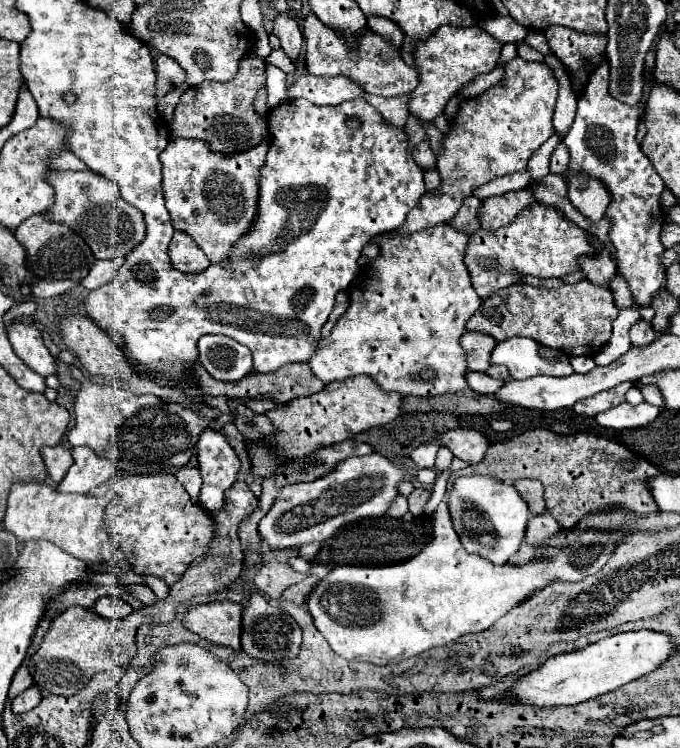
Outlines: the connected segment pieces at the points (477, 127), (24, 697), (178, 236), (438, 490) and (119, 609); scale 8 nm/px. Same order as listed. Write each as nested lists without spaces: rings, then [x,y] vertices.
[[[515,57],[513,61],[509,61],[505,71],[507,71],[505,79],[503,79],[505,89],[491,87],[485,93],[481,93],[479,97],[463,101],[459,113],[451,121],[449,133],[443,139],[445,151],[437,157],[437,171],[441,175],[441,187],[431,193],[425,193],[421,197],[419,205],[415,209],[411,209],[411,213],[407,215],[403,225],[399,229],[395,229],[397,235],[409,235],[409,233],[433,227],[433,225],[447,223],[459,211],[463,199],[467,195],[473,195],[475,185],[485,185],[487,181],[491,181],[495,177],[525,171],[531,155],[553,135],[551,117],[553,117],[557,100],[557,79],[553,75],[553,71],[545,63],[529,63],[529,61],[523,61],[521,57]]]
[[[29,687],[13,699],[11,709],[13,709],[13,713],[19,715],[19,713],[27,713],[27,711],[35,709],[39,703],[41,703],[41,691],[37,687]]]
[[[175,231],[171,245],[169,245],[169,257],[177,271],[183,273],[201,273],[205,267],[209,267],[209,259],[199,251],[197,243],[181,231]]]
[[[449,469],[443,471],[443,473],[437,477],[437,481],[435,481],[435,485],[433,485],[433,495],[431,495],[431,499],[429,499],[427,507],[425,507],[425,513],[427,513],[427,515],[431,515],[431,513],[437,509],[439,503],[443,501],[445,493],[447,493],[445,485],[447,485],[449,477],[451,477],[451,471],[449,471]]]
[[[111,595],[99,597],[93,609],[97,615],[109,617],[109,619],[123,619],[123,617],[131,615],[131,605],[119,597],[111,597]]]

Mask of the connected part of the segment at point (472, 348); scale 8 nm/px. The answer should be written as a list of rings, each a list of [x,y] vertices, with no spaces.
[[[465,333],[461,337],[461,347],[465,351],[465,361],[467,361],[467,369],[469,371],[487,371],[489,365],[489,353],[493,351],[493,345],[497,345],[497,341],[493,341],[493,337],[485,335],[485,333]]]

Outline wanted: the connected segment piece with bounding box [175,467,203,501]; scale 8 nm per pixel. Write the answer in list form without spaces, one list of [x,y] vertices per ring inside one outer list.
[[[181,467],[181,471],[175,473],[175,477],[183,483],[183,487],[189,491],[193,501],[199,501],[199,489],[201,489],[201,473],[197,467]]]

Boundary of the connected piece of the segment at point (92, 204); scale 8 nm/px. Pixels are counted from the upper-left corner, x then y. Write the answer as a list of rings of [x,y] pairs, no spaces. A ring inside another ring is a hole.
[[[51,171],[49,181],[55,185],[55,203],[49,217],[75,229],[91,247],[97,259],[125,259],[145,237],[145,221],[137,207],[129,205],[117,185],[93,171]]]

